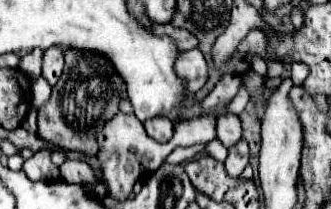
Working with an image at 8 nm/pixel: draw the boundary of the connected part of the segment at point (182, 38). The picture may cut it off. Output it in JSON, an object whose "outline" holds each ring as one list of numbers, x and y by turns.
{"outline":[[153,25,153,31,161,33,161,35,171,35,173,39,177,39,177,45,181,51,187,51,187,49,193,49,199,45,197,37,193,33,189,33,187,29,179,29,179,27,171,27,171,25]]}

